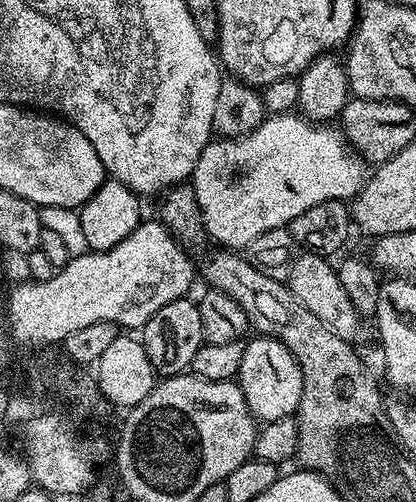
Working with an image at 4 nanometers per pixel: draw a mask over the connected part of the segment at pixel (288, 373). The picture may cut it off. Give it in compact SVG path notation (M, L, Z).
M252 335L243 346L237 383L256 421L266 422L298 413L303 385L301 366L280 340L271 336Z

